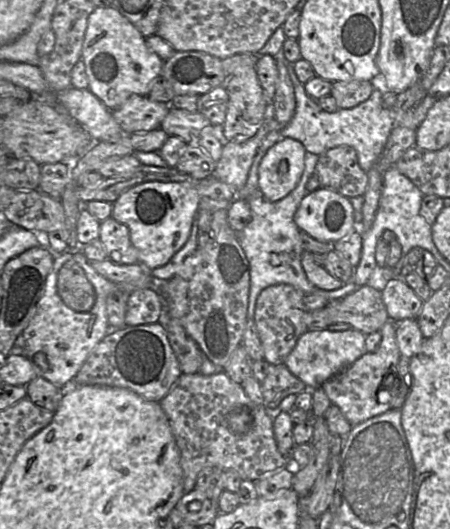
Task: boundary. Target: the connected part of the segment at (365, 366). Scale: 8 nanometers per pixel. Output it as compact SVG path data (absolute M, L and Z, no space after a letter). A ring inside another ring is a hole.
M388 320L379 331L381 341L374 352L364 353L351 365L321 385L331 404L341 410L352 426L390 409L393 395L393 372L401 356L396 342L395 325L395 322Z

